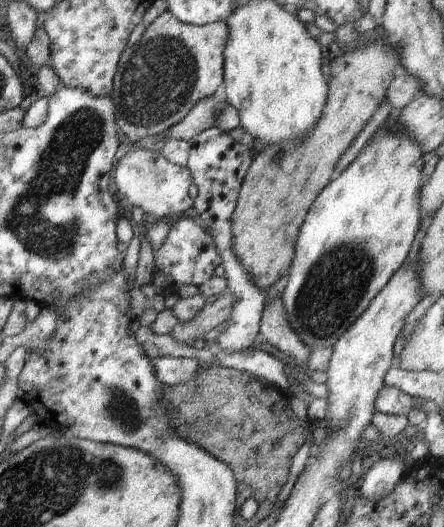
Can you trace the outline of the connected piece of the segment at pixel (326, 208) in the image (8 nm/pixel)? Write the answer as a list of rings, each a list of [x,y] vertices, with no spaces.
[[[392,108],[382,127],[373,134],[373,137],[358,153],[357,157],[349,164],[349,166],[336,178],[331,180],[315,198],[315,201],[310,205],[304,222],[300,227],[293,263],[291,264],[288,274],[288,283],[285,286],[281,299],[285,306],[287,319],[290,326],[299,334],[303,343],[309,348],[325,347],[333,345],[341,334],[366,310],[369,302],[387,285],[390,277],[405,263],[408,258],[408,252],[412,248],[412,242],[416,238],[420,226],[421,206],[419,203],[421,188],[422,188],[422,168],[427,161],[427,155],[423,148],[409,135],[401,129],[398,124],[401,109]]]

